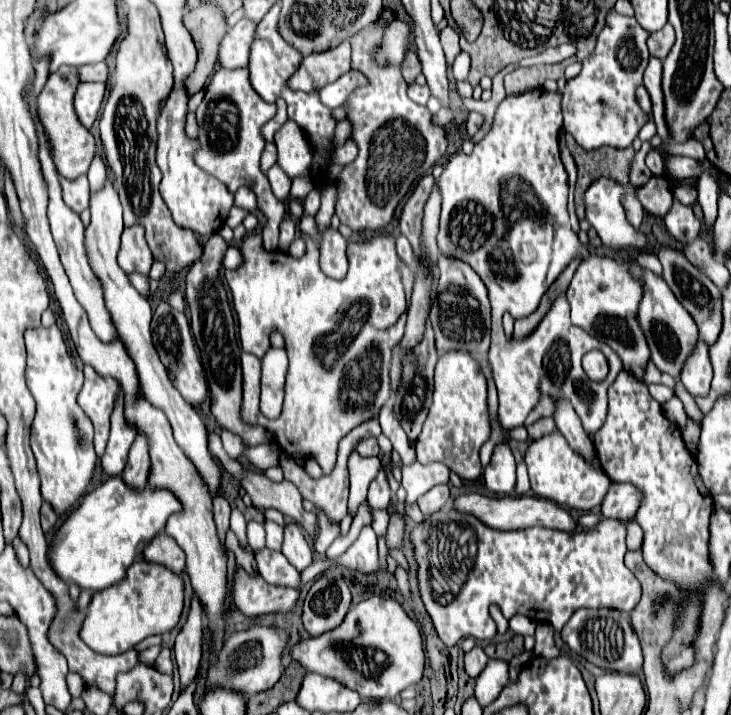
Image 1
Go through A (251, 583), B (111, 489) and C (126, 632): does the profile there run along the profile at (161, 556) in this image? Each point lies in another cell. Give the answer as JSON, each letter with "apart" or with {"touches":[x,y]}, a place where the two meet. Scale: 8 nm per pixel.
{"A":"apart","B":{"touches":[149,543]},"C":{"touches":[162,564]}}

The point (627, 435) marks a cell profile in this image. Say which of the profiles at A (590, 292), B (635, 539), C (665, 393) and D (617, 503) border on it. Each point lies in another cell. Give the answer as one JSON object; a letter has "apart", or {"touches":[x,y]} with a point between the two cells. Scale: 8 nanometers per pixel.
{"A":{"touches":[632,374]},"B":{"touches":[643,533]},"C":{"touches":[651,396]},"D":{"touches":[635,487]}}

